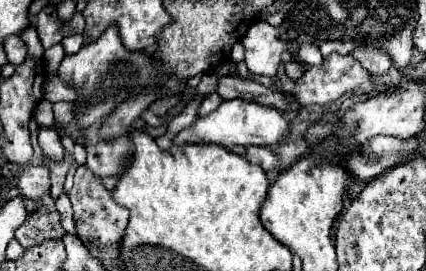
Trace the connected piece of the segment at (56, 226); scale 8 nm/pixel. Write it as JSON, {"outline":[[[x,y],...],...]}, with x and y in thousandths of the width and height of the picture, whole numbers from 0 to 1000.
{"outline":[[[103,716],[89,738],[56,731],[61,745],[61,819],[38,849],[38,886],[52,915],[75,915],[80,900],[94,900],[113,878],[146,886],[155,871],[155,849],[141,827],[141,790],[127,760],[127,731],[117,716]]]}

